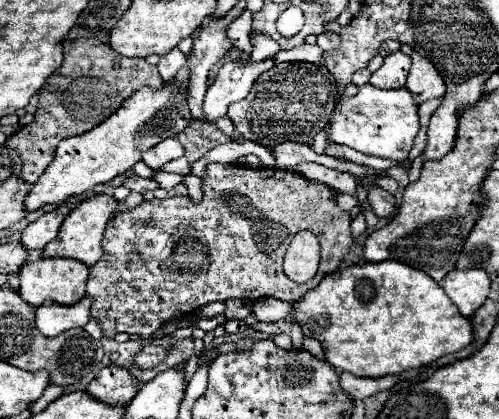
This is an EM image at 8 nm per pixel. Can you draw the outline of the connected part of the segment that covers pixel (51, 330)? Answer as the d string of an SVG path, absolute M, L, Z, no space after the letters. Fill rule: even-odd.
M84 296L72 306L56 304L52 300L44 302L40 308L36 308L36 326L44 336L58 336L70 328L84 326L90 320L90 306L90 296Z

